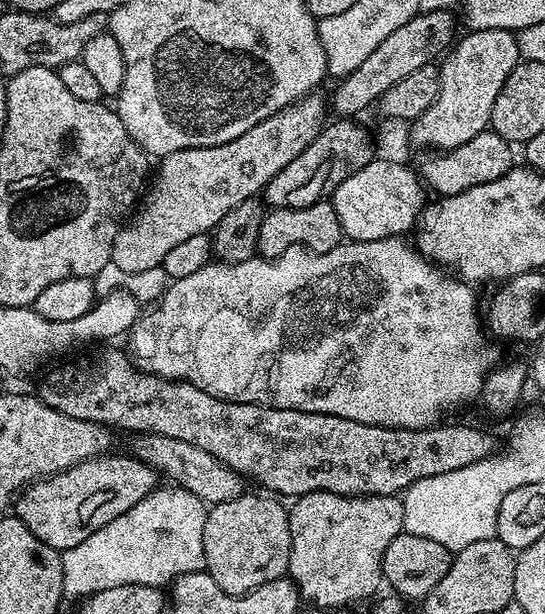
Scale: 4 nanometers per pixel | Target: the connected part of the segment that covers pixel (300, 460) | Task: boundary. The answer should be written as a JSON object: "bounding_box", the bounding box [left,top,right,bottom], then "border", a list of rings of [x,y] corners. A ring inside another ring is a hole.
{"bounding_box":[35,348,499,496],"border":[[[97,348],[94,354],[85,354],[74,362],[62,361],[57,364],[62,366],[54,365],[54,370],[35,390],[36,397],[47,404],[47,408],[55,408],[55,412],[63,412],[63,416],[75,416],[75,420],[97,422],[114,431],[133,430],[134,435],[151,433],[171,436],[171,440],[187,440],[187,444],[195,444],[195,448],[211,452],[215,460],[227,464],[227,468],[250,483],[258,482],[266,486],[261,488],[277,496],[300,496],[311,492],[397,496],[419,480],[443,476],[443,472],[459,472],[459,468],[479,464],[479,460],[487,460],[499,450],[496,436],[477,426],[438,424],[425,430],[393,430],[390,426],[359,424],[359,420],[319,412],[276,410],[273,406],[250,402],[228,402],[226,398],[211,396],[203,392],[203,388],[195,388],[189,382],[145,374],[124,349],[105,349],[109,348]]]}

